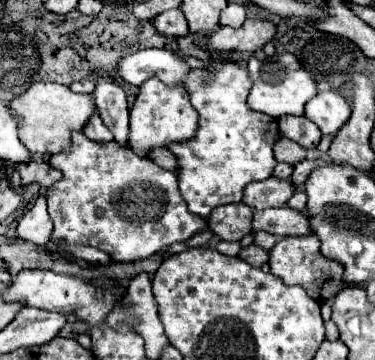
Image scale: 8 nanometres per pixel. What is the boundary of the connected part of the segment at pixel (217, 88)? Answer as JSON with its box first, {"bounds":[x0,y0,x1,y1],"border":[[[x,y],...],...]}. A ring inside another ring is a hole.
{"bounds":[169,56,281,218],"border":[[[213,56],[205,68],[193,68],[187,76],[187,92],[199,112],[199,132],[183,144],[171,144],[169,150],[179,160],[179,190],[191,214],[209,218],[213,208],[241,202],[249,182],[273,174],[277,164],[273,144],[281,138],[279,124],[275,118],[247,108],[249,90],[247,66],[221,56]]]}

